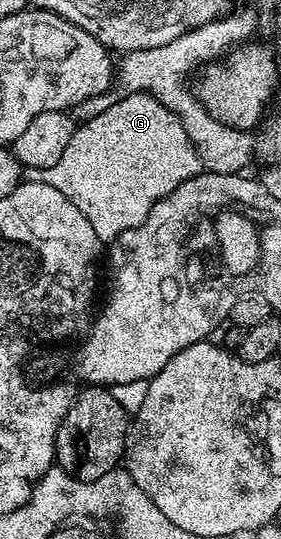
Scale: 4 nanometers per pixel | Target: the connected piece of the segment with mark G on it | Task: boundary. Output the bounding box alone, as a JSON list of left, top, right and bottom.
[42,92,201,243]

